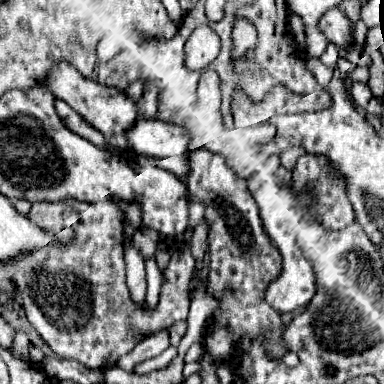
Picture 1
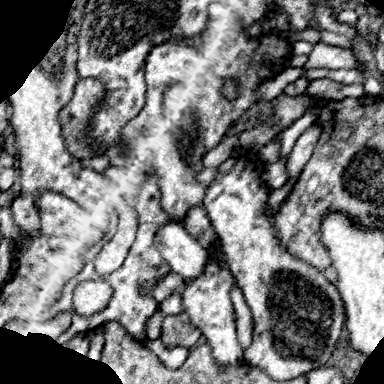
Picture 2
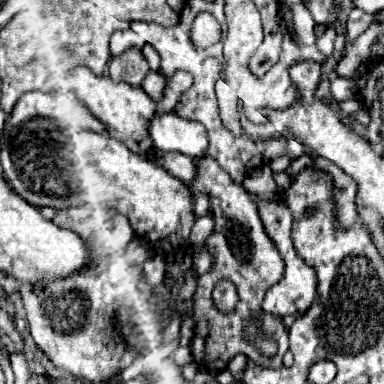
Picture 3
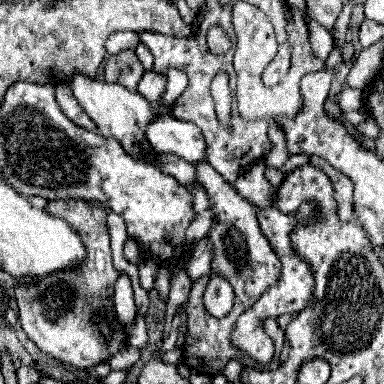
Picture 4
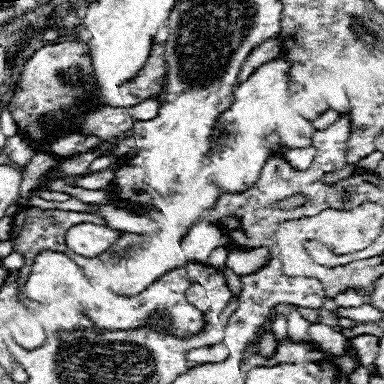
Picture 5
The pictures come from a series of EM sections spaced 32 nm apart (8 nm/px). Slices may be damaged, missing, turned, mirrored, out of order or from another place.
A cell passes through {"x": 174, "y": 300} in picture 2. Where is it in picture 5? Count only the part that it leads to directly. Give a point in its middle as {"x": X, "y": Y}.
{"x": 295, "y": 132}

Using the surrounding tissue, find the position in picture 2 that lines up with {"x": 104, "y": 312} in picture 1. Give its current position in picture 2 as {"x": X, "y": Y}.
{"x": 345, "y": 144}

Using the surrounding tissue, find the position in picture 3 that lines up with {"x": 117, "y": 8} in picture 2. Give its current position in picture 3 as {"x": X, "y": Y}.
{"x": 365, "y": 305}

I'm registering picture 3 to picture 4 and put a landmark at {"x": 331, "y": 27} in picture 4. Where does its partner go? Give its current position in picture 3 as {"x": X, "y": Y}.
{"x": 319, "y": 16}

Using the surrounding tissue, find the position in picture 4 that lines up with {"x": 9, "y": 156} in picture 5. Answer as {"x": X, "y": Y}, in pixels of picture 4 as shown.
{"x": 130, "y": 370}

